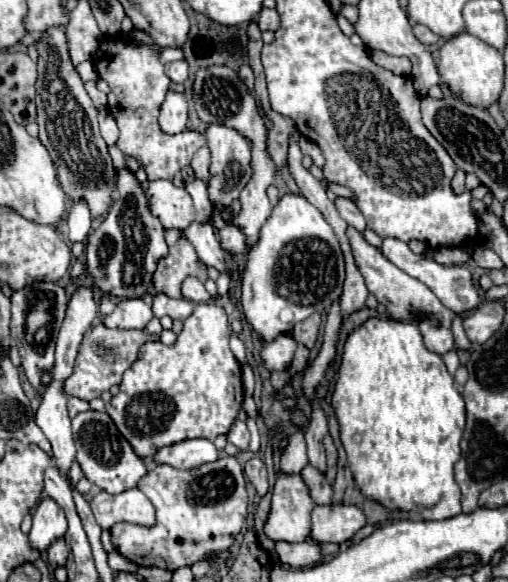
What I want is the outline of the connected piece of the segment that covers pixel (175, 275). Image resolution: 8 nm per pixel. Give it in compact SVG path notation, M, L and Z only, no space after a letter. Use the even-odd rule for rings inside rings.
M183 237L176 241L176 245L168 253L168 257L160 259L158 269L152 277L152 283L154 283L156 293L164 293L172 299L180 299L180 285L188 275L200 277L202 281L208 277L206 265L198 263L192 243ZM166 275L168 275L168 279L166 279Z

